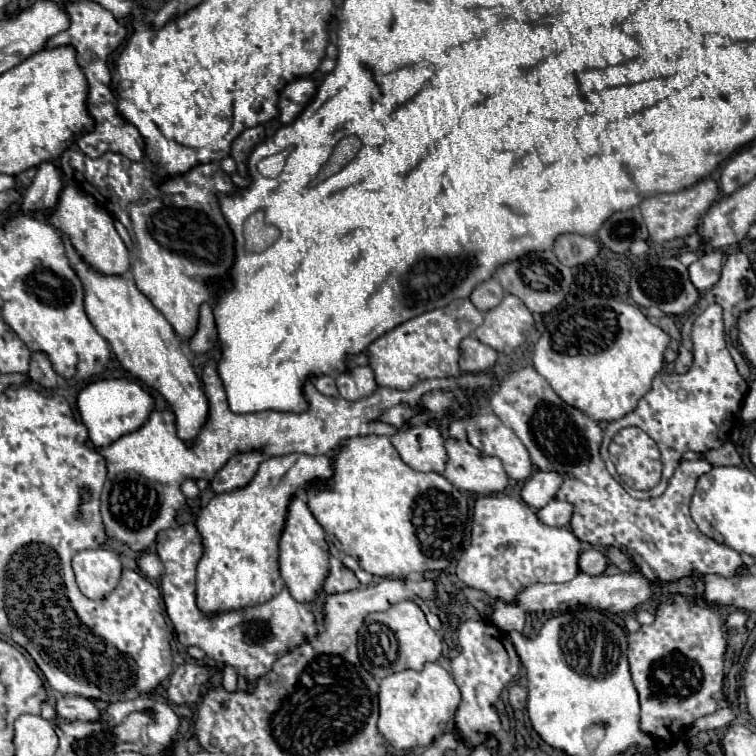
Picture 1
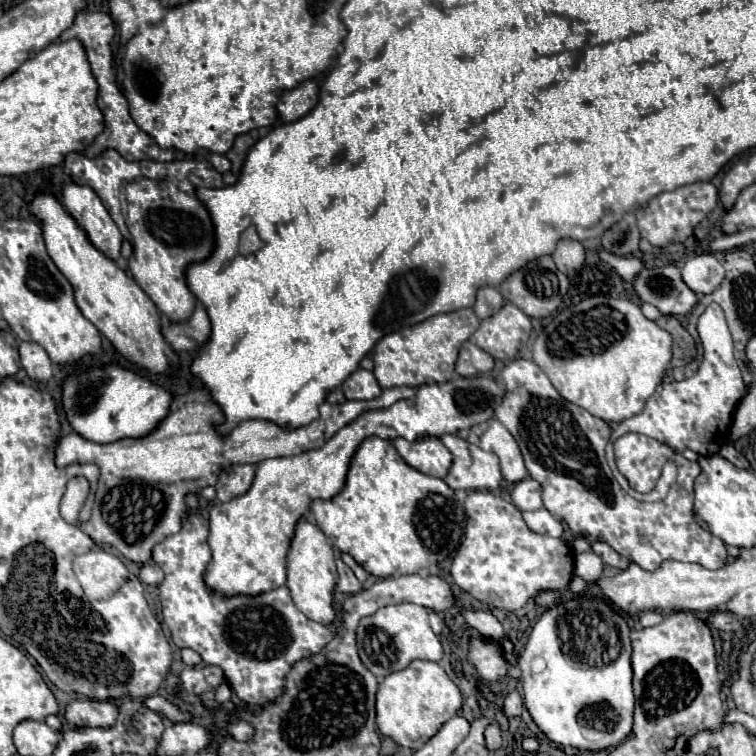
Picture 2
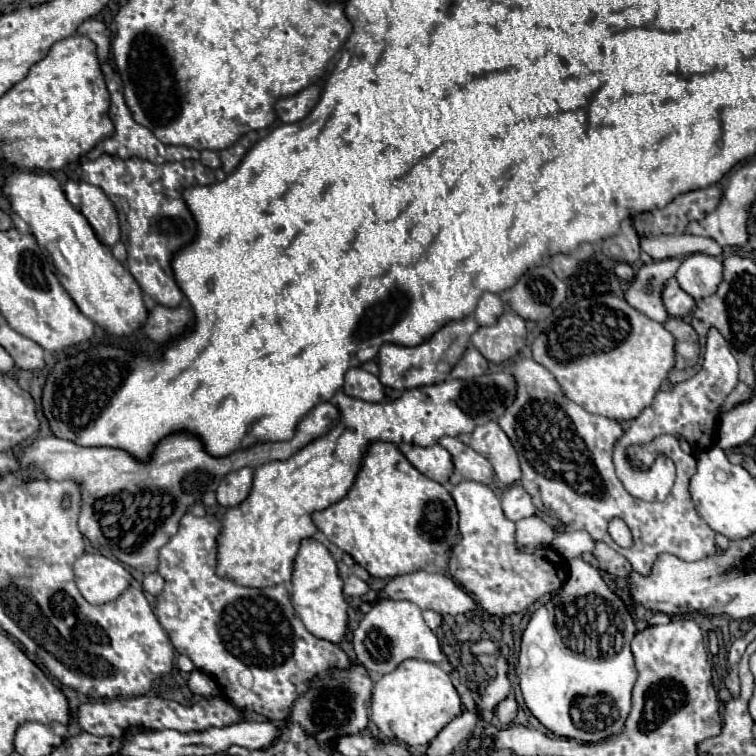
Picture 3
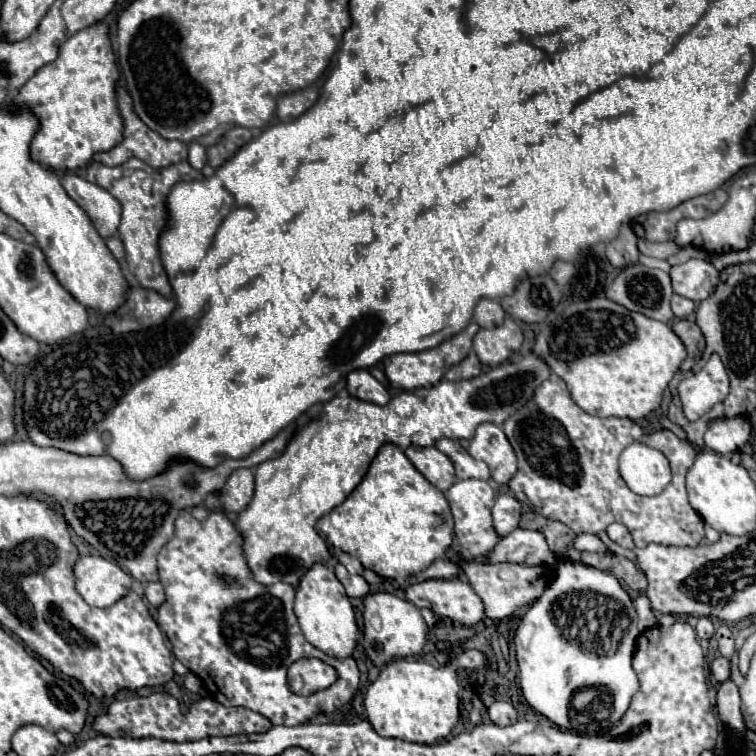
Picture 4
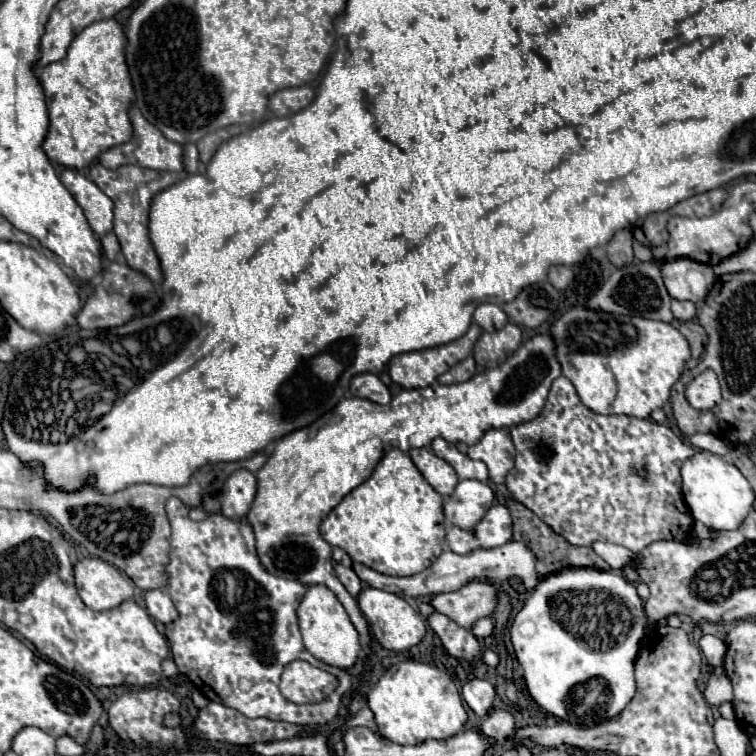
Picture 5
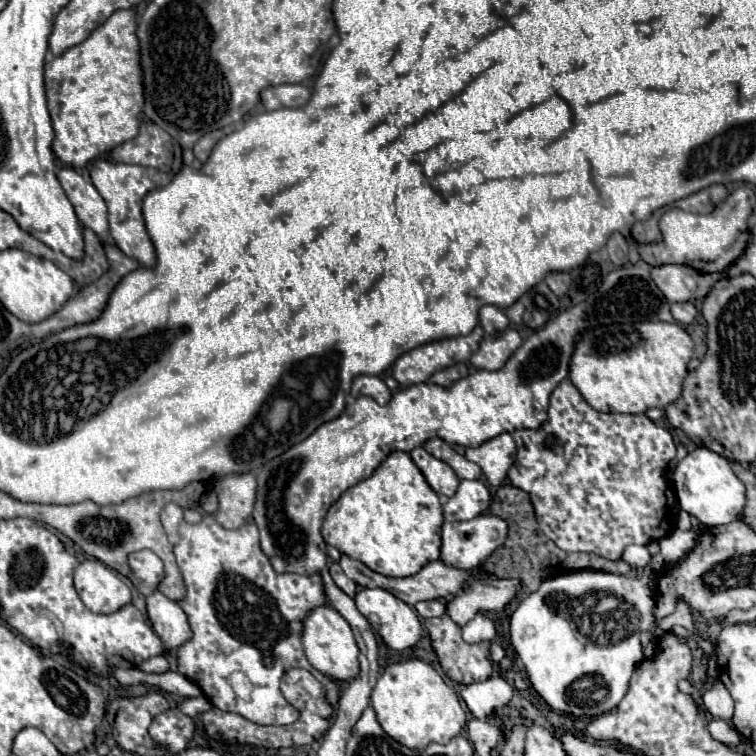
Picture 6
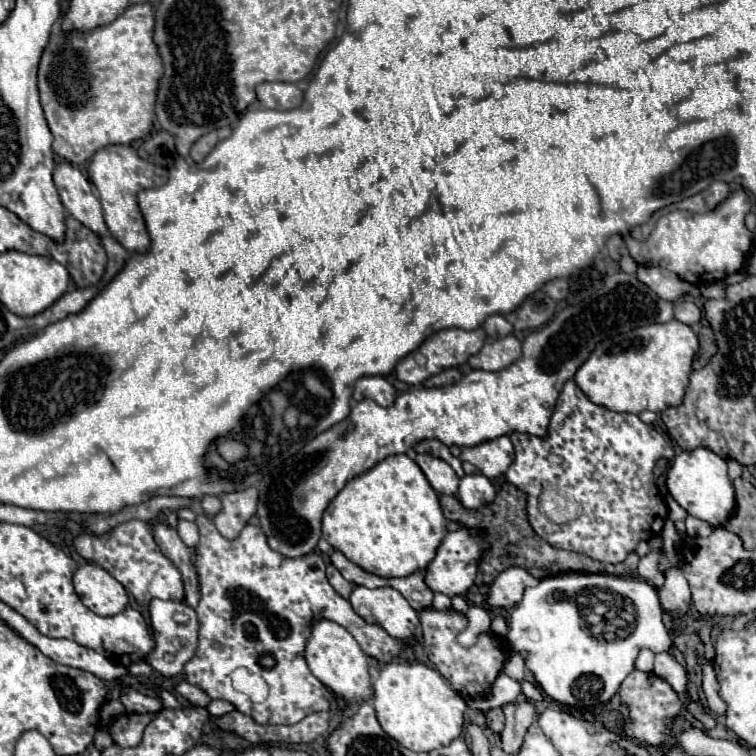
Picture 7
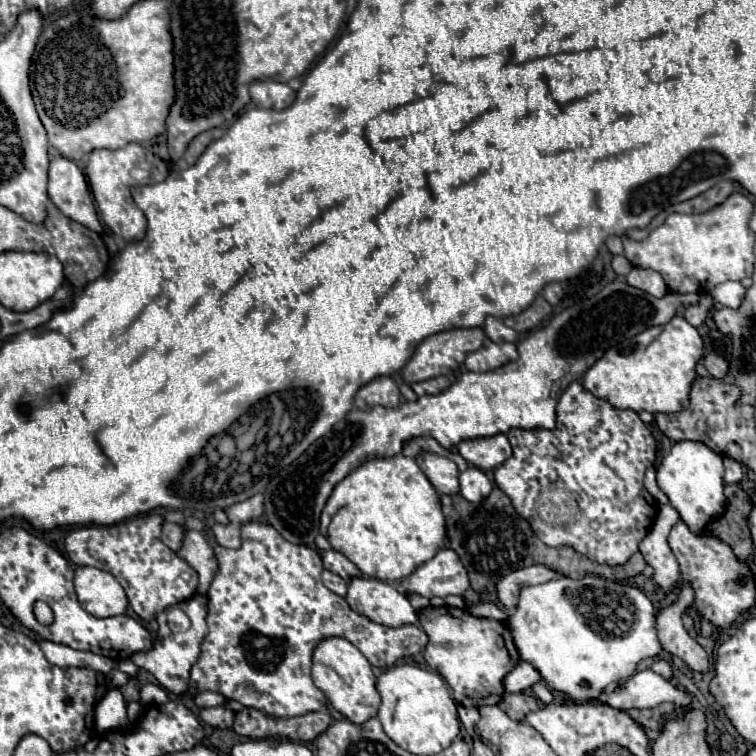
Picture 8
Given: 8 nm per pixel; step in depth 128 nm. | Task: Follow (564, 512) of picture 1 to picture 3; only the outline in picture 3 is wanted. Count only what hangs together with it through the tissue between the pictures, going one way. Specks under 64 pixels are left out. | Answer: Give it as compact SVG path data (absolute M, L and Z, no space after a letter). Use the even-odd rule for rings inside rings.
M536 514L516 522L516 542L526 552L534 552L540 546L550 546L554 536L554 528Z

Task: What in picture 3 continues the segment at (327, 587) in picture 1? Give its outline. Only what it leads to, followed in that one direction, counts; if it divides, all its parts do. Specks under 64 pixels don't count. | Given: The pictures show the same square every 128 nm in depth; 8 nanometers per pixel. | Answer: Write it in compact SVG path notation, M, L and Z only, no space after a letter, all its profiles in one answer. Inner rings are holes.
M338 562L338 572L344 580L344 594L346 596L364 596L368 592L368 584L362 582L358 576L354 576L352 570L344 562Z

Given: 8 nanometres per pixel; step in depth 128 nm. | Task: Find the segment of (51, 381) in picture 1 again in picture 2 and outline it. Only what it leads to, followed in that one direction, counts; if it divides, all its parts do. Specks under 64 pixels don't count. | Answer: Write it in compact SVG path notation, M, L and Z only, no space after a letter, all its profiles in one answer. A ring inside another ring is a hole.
M20 342L22 368L36 382L48 382L52 378L52 362L42 346L36 342Z

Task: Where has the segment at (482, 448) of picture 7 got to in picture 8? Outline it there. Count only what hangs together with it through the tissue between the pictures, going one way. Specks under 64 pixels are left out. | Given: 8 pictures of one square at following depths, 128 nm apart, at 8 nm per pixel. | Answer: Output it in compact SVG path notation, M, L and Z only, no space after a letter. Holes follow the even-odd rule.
M496 434L490 438L464 440L458 444L458 452L466 462L474 464L480 470L494 470L506 458L510 458L512 448L504 434Z

